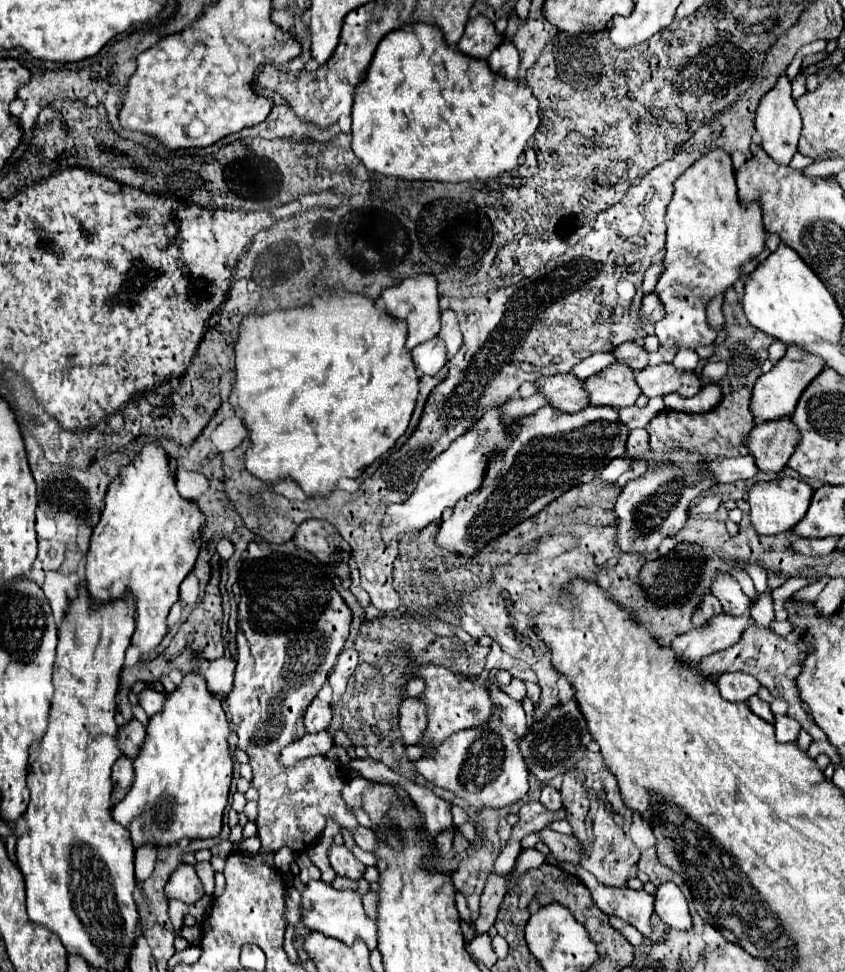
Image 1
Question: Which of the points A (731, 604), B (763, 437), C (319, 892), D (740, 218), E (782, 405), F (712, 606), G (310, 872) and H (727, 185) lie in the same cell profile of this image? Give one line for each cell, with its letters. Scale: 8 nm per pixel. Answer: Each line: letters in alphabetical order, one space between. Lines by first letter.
A
B
C
D H
E
F
G

